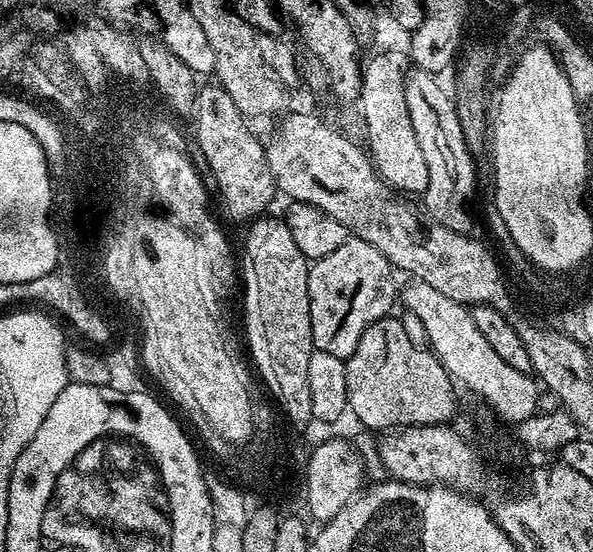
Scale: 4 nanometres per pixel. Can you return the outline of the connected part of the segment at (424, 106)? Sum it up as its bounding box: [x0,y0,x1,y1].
[405,68,477,232]

